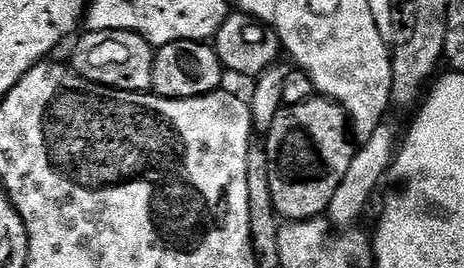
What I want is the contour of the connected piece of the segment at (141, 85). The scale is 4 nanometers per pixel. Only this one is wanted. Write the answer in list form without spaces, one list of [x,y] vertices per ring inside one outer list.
[[[87,30],[84,33],[83,37],[80,35],[74,41],[76,42],[75,53],[72,54],[71,60],[69,59],[74,75],[76,72],[77,75],[84,76],[91,83],[88,85],[98,86],[103,90],[145,93],[152,91],[156,49],[145,37],[138,36],[135,32],[114,32],[113,30],[100,32]]]

